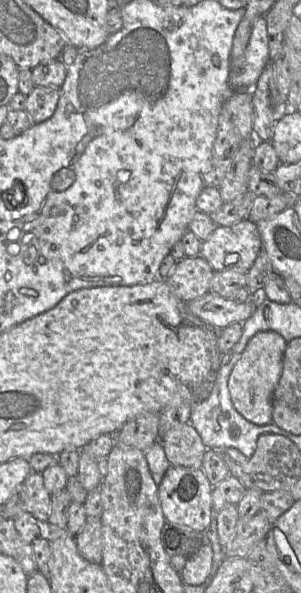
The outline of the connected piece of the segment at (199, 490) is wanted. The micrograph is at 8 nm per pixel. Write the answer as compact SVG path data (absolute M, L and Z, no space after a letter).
M170 466L158 486L158 495L167 522L204 532L209 526L214 510L212 505L213 486L202 468Z

